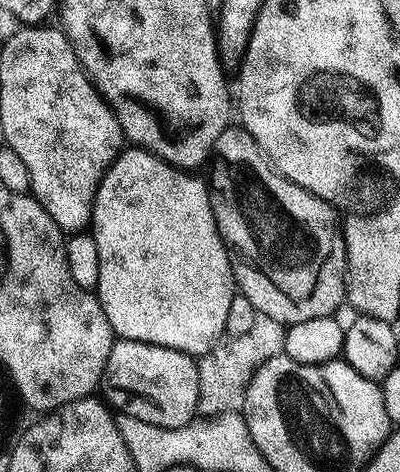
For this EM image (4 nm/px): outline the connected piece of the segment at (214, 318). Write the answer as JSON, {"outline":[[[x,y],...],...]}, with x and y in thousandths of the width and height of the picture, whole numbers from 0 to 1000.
{"outline":[[[360,316],[305,318],[295,326],[293,339],[268,358],[268,367],[243,403],[243,415],[233,428],[228,496],[238,511],[238,528],[248,528],[248,595],[238,610],[238,623],[253,642],[258,663],[268,663],[268,680],[278,689],[285,712],[293,718],[358,722],[378,731],[453,744],[460,752],[500,756],[515,752],[535,735],[545,718],[563,708],[568,663],[593,617],[593,597],[583,591],[578,553],[568,544],[568,528],[558,519],[553,496],[538,477],[538,451],[528,443],[523,398],[515,381],[510,377],[490,379],[483,371],[490,369],[448,354],[430,354],[428,347],[408,343],[395,328],[383,328],[375,320]]]}

